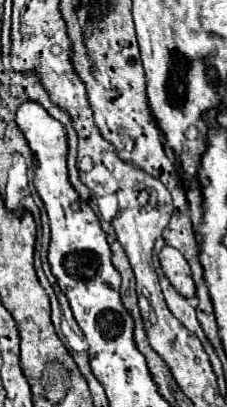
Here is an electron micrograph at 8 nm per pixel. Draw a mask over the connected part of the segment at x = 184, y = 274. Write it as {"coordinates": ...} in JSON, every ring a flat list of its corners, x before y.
{"coordinates":[[165,246,159,252,159,262,161,262,161,270,165,272,167,280,173,284,173,288,181,296,185,296,185,298,195,296,195,284,193,284,193,278,191,278,189,264,177,248]]}

